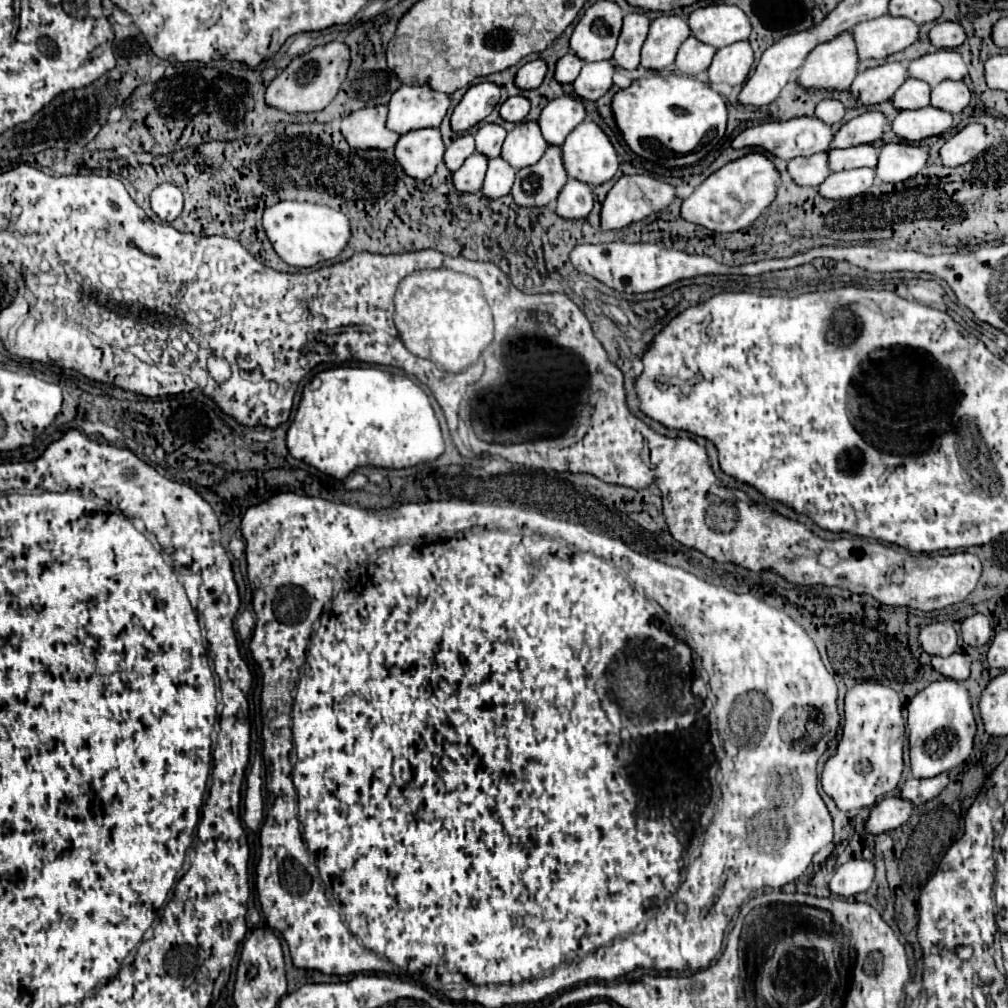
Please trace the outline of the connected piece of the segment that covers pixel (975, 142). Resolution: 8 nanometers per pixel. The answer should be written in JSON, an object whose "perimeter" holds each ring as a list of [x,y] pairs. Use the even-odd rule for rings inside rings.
{"perimeter":[[[967,124],[961,132],[949,138],[941,148],[941,162],[945,166],[959,166],[973,160],[979,152],[985,150],[987,132],[983,124]]]}

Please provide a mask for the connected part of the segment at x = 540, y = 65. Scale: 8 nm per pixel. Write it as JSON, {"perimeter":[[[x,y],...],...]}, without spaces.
{"perimeter":[[[537,58],[537,60],[531,60],[531,62],[527,62],[525,66],[519,68],[515,84],[521,90],[531,90],[531,88],[537,88],[543,82],[545,74],[547,74],[547,62]]]}

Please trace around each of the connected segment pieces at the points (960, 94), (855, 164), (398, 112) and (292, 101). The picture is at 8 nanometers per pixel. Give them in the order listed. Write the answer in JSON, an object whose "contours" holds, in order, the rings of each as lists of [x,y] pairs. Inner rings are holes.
{"contours":[[[[945,80],[931,88],[931,106],[951,114],[961,112],[971,102],[971,92],[963,80]]],[[[859,144],[851,148],[835,148],[835,150],[829,150],[829,160],[831,160],[833,172],[861,168],[861,166],[875,168],[879,160],[879,146]]],[[[401,86],[391,96],[387,128],[395,130],[397,134],[407,134],[407,132],[419,130],[419,128],[439,128],[449,106],[451,106],[451,94],[435,92],[429,86]]],[[[333,40],[325,46],[317,46],[307,54],[297,56],[267,88],[265,100],[269,106],[283,112],[319,112],[339,92],[351,64],[351,52],[345,42]]]]}

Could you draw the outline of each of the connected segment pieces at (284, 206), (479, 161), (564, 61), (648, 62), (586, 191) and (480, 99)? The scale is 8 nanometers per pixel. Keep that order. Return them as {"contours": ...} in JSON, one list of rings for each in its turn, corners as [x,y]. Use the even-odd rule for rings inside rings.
{"contours":[[[[281,200],[273,206],[267,206],[263,210],[263,228],[273,244],[275,252],[291,266],[297,268],[311,268],[319,262],[335,258],[349,240],[349,222],[347,218],[321,204],[311,202],[297,202],[297,200]]],[[[481,152],[471,154],[465,164],[453,172],[453,184],[459,188],[459,192],[479,192],[485,180],[489,158],[483,156]]],[[[569,52],[565,54],[563,58],[559,58],[557,62],[557,68],[555,68],[555,80],[561,82],[561,84],[571,84],[577,80],[581,68],[583,68],[583,60],[575,54],[575,52]]],[[[671,14],[653,20],[653,28],[641,50],[641,66],[647,70],[663,70],[675,62],[679,46],[691,36],[687,18]]],[[[569,178],[565,188],[561,190],[559,198],[557,198],[557,208],[555,212],[561,218],[569,218],[569,220],[579,220],[579,218],[587,218],[591,208],[595,204],[595,194],[593,188],[577,178]]],[[[495,82],[473,84],[465,92],[463,100],[457,104],[451,116],[451,128],[455,132],[465,132],[477,122],[485,120],[491,114],[491,110],[497,106],[499,98],[501,98],[501,90]]]]}

